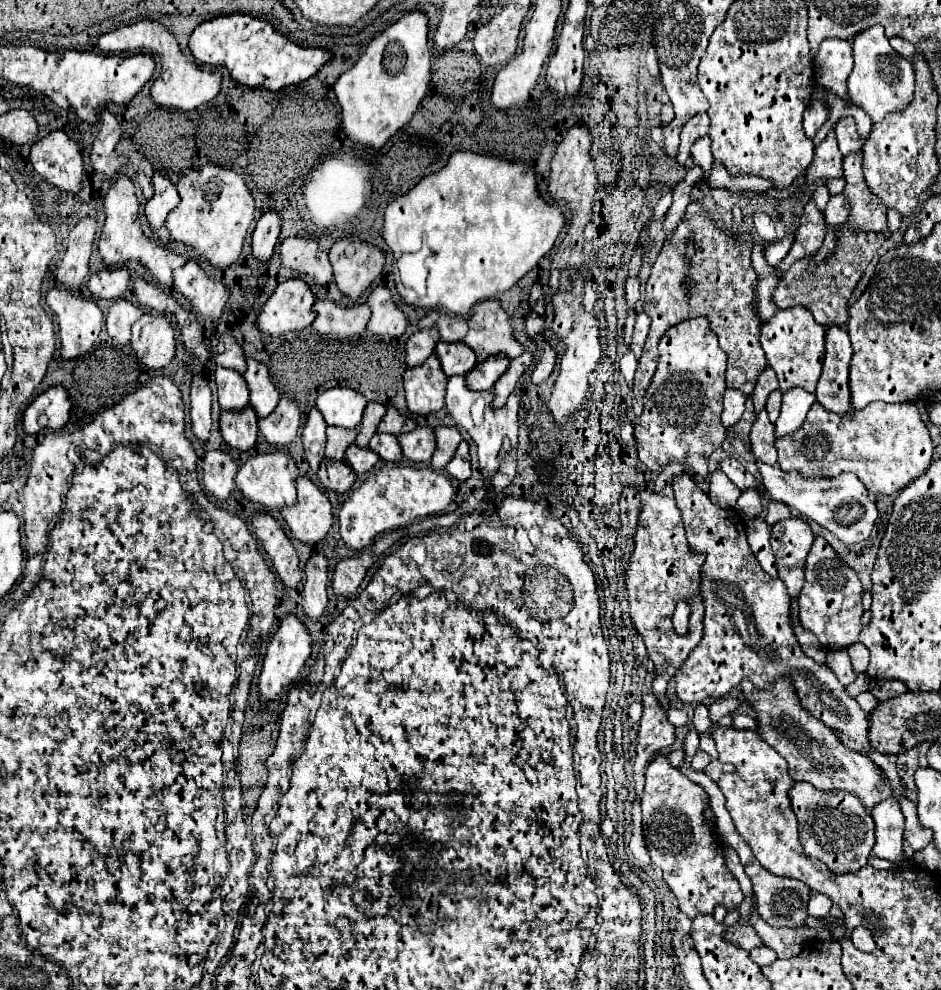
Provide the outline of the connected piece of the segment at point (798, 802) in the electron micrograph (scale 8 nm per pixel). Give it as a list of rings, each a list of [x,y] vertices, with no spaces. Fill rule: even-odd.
[[[796,782],[796,786],[790,790],[790,802],[798,818],[800,844],[806,856],[824,862],[834,874],[858,872],[862,866],[866,866],[874,846],[874,820],[858,798],[842,792],[822,794],[808,782]]]

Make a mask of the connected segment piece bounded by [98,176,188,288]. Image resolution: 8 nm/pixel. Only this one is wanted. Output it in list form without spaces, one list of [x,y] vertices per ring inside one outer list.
[[[126,176],[118,178],[104,198],[106,220],[104,220],[104,226],[100,232],[100,242],[98,242],[100,258],[108,266],[124,266],[130,260],[138,260],[146,268],[146,272],[158,280],[160,286],[168,288],[168,286],[172,286],[172,268],[182,266],[188,258],[182,254],[174,254],[170,250],[164,250],[164,248],[156,246],[152,240],[148,240],[142,234],[140,224],[138,224],[138,208],[140,208],[140,202],[134,194],[134,184],[130,182],[130,178],[126,178]]]

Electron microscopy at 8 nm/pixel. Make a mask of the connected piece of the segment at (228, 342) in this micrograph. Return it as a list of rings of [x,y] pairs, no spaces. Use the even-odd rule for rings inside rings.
[[[230,336],[224,338],[224,352],[214,352],[214,360],[222,368],[230,368],[240,374],[246,372],[246,360],[244,360],[242,348]]]

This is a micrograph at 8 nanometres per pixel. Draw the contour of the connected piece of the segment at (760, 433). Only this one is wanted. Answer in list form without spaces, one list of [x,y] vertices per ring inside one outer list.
[[[762,408],[752,424],[752,432],[750,432],[750,446],[752,452],[758,460],[762,462],[776,462],[776,446],[774,446],[776,438],[774,438],[774,426],[768,420],[768,412],[766,408]]]

